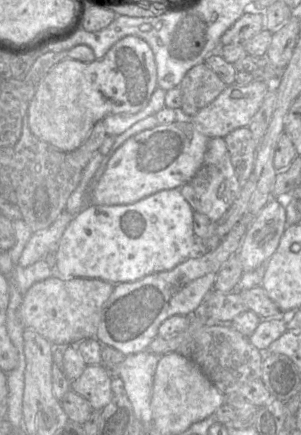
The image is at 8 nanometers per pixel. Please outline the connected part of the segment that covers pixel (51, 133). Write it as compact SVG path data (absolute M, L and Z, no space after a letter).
M128 35L101 59L84 63L65 59L55 64L40 82L27 116L32 134L52 147L72 152L88 138L95 123L110 114L133 115L148 104L157 85L153 51L145 40Z

